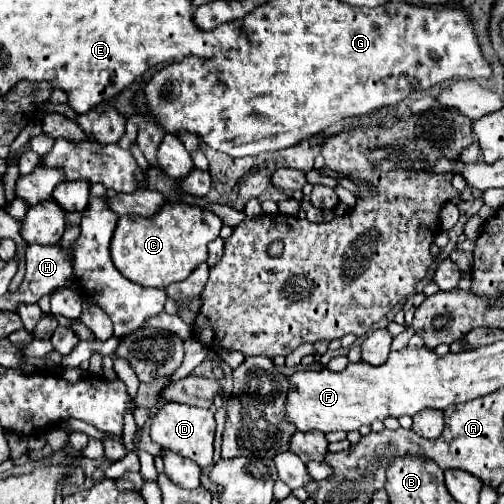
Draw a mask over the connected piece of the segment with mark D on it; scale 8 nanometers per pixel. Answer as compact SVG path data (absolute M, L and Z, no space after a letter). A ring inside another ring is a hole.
M169 402L151 420L151 440L153 442L185 458L195 460L201 468L209 466L213 460L213 436L215 436L215 418L211 410Z

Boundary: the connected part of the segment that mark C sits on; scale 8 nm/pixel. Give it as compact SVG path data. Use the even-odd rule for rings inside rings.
M165 202L159 208L159 212L149 218L135 216L135 214L127 214L119 218L111 240L111 258L115 268L131 282L149 288L167 288L173 282L185 280L201 262L207 260L207 244L219 236L221 228L223 228L221 218L211 210L191 206L185 202Z

